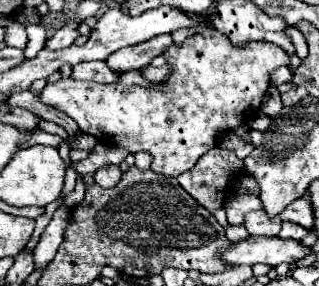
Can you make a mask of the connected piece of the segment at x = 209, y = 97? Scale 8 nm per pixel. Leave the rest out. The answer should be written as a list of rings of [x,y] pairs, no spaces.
[[[203,30],[203,32],[197,32],[197,34],[189,36],[189,38],[185,38],[185,42],[183,42],[181,48],[177,48],[177,46],[173,44],[173,46],[165,52],[165,60],[167,60],[167,64],[173,66],[173,74],[171,74],[165,82],[159,82],[155,88],[141,88],[141,86],[131,86],[131,88],[127,88],[127,86],[123,86],[123,84],[99,84],[99,82],[79,82],[79,80],[73,80],[73,78],[61,78],[61,80],[57,80],[57,82],[47,82],[47,86],[45,86],[45,90],[39,94],[39,98],[41,98],[41,102],[45,102],[45,104],[49,104],[49,106],[55,106],[55,108],[63,110],[65,114],[69,114],[69,116],[77,122],[77,126],[79,126],[79,130],[81,130],[83,134],[91,134],[91,136],[95,136],[97,140],[103,140],[103,138],[105,138],[109,144],[113,144],[113,146],[123,146],[123,148],[127,148],[129,152],[147,150],[147,152],[153,156],[153,164],[151,164],[153,172],[165,174],[165,176],[179,176],[181,172],[191,170],[191,168],[195,166],[195,162],[197,162],[209,148],[215,146],[217,134],[221,134],[221,132],[225,132],[225,130],[233,130],[235,126],[247,122],[247,120],[251,118],[251,114],[255,114],[255,112],[259,110],[259,106],[261,106],[261,102],[263,102],[263,96],[265,96],[267,88],[269,88],[269,74],[271,74],[275,68],[289,64],[289,56],[287,56],[279,46],[275,46],[275,44],[251,42],[247,48],[233,48],[231,42],[229,42],[223,34],[219,34],[217,30]]]

